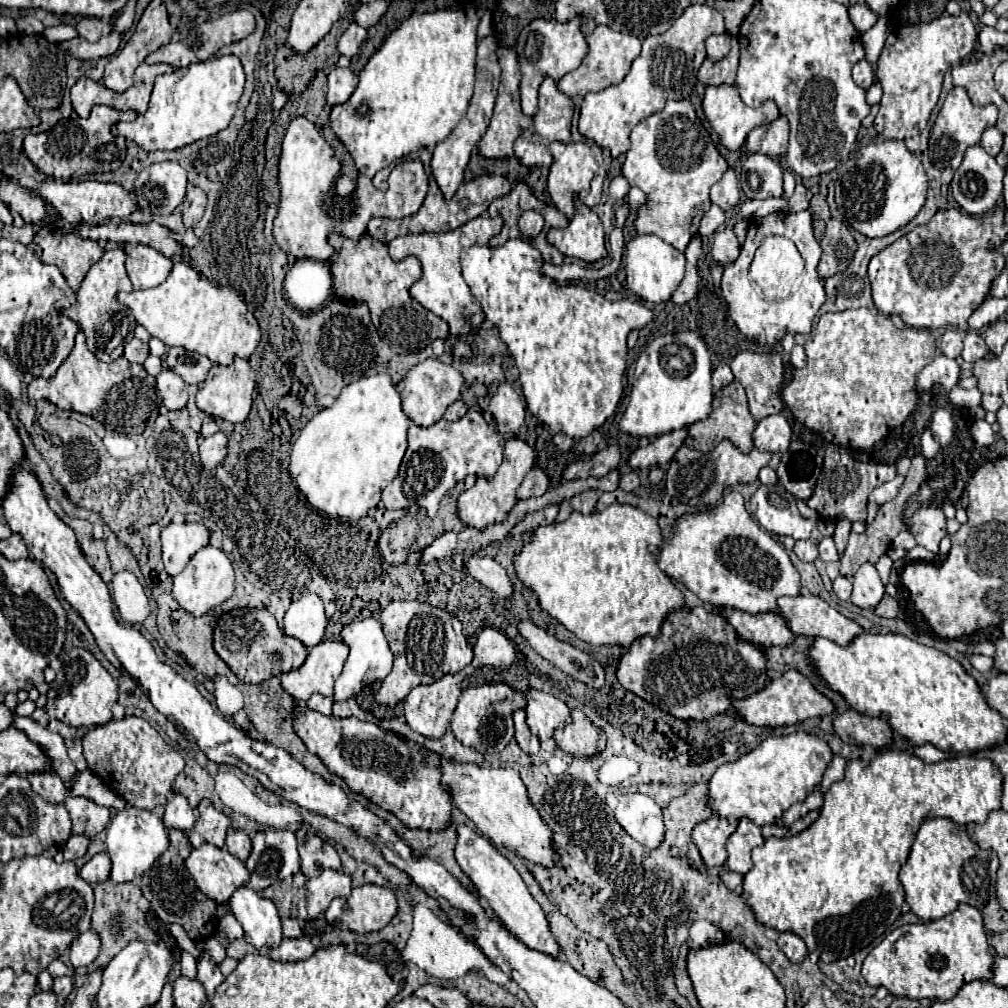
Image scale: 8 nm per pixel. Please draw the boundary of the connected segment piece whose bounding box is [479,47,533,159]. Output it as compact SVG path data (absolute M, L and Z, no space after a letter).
M499 47L497 49L497 57L499 57L499 65L501 65L501 85L499 85L499 95L497 95L497 103L495 103L495 113L493 119L489 123L489 129L485 133L485 137L481 137L479 141L479 153L487 159L503 159L503 157L511 157L513 155L513 143L515 139L533 125L533 117L525 115L521 111L519 105L519 83L521 83L521 69L519 69L519 61L517 61L517 53L509 47Z

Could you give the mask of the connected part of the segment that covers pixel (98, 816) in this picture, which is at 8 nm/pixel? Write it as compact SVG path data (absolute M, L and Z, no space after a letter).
M67 795L65 807L73 817L73 833L85 833L89 837L95 837L99 831L103 831L109 825L111 811L87 797Z

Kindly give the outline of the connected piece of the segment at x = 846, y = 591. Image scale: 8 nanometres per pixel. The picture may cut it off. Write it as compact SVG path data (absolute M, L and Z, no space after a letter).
M839 575L839 577L833 581L833 591L835 591L835 595L837 595L841 601L849 601L849 597L851 597L851 579Z

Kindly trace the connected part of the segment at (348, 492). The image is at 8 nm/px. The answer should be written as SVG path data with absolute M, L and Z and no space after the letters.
M377 373L369 377L361 377L343 387L341 395L329 409L321 409L301 431L291 451L289 473L297 485L297 489L307 497L307 501L321 513L331 517L343 517L349 521L357 521L367 515L371 507L377 507L381 501L381 491L399 471L407 449L407 429L411 421L401 409L401 395L397 385L391 381L391 375Z

